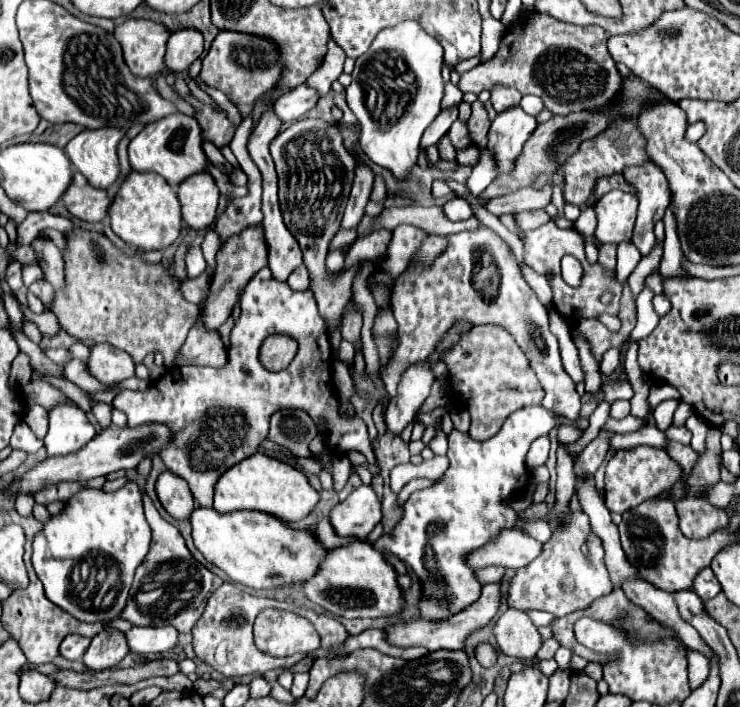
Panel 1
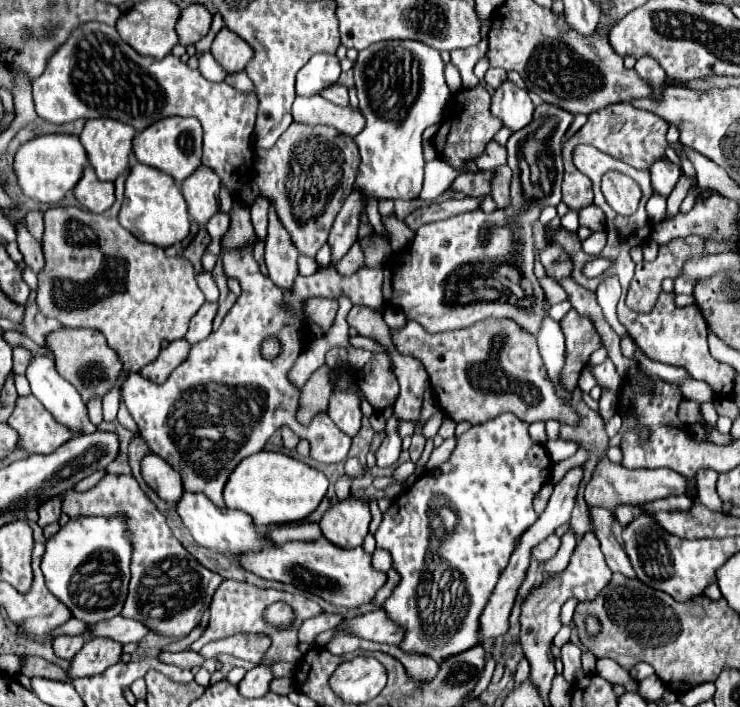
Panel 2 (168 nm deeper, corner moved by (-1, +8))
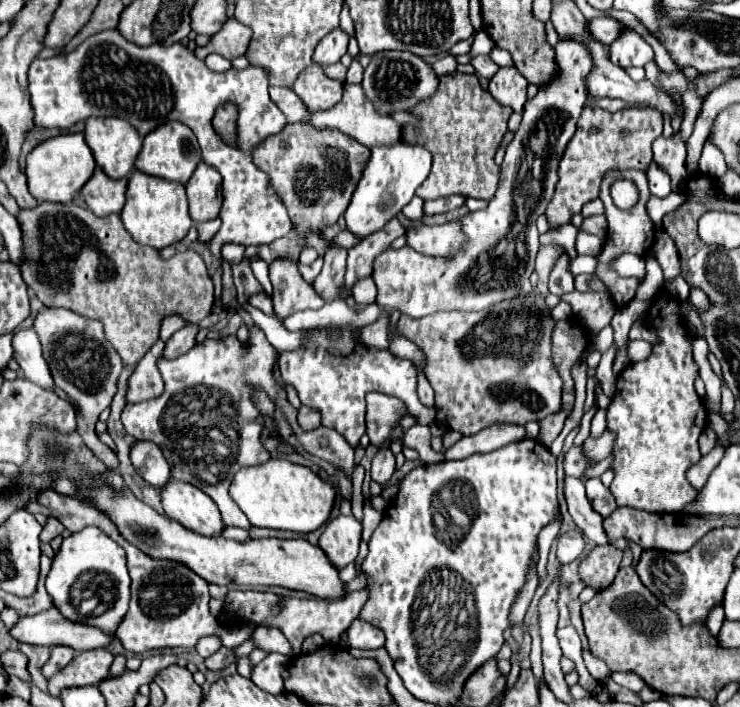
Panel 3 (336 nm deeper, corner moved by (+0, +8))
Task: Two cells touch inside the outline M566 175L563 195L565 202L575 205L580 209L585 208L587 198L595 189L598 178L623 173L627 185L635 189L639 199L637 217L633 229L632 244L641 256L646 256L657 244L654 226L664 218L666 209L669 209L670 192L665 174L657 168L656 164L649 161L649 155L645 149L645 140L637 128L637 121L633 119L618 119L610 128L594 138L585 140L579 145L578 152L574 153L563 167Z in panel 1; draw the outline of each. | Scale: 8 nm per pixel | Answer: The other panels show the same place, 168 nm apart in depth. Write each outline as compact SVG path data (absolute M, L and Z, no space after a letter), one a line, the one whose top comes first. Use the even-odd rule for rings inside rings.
M618 119L610 124L606 132L598 135L594 140L585 140L579 145L578 152L574 153L574 156L564 164L563 171L566 177L562 196L566 203L584 209L586 200L595 189L595 182L598 178L623 173L625 168L637 167L648 161L649 155L645 149L645 140L637 128L637 121Z
M651 161L625 168L623 178L627 185L635 189L639 199L631 242L641 256L646 256L657 244L654 226L664 218L666 209L669 209L669 185L665 174Z

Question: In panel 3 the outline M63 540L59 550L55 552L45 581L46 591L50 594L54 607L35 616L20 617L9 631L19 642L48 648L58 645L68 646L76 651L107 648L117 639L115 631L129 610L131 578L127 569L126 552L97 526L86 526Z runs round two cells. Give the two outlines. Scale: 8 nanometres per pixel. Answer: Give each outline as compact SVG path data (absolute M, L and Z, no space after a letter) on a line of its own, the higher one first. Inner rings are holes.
M86 526L63 538L52 559L45 581L55 608L74 622L92 624L107 633L115 633L122 617L129 610L131 578L126 552L97 526Z
M52 607L50 610L40 612L35 616L20 617L16 625L9 630L12 636L19 642L28 644L38 644L47 646L48 648L62 645L74 648L76 651L93 650L97 648L107 648L113 644L113 640L117 639L115 633L107 633L85 622L74 622L67 620L62 616L58 608Z

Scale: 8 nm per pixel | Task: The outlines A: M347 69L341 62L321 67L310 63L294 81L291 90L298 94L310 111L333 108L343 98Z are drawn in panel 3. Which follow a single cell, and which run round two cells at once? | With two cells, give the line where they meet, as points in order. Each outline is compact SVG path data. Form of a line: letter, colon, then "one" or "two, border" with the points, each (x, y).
A: two, border (321, 67), (329, 77), (338, 79), (343, 84)

